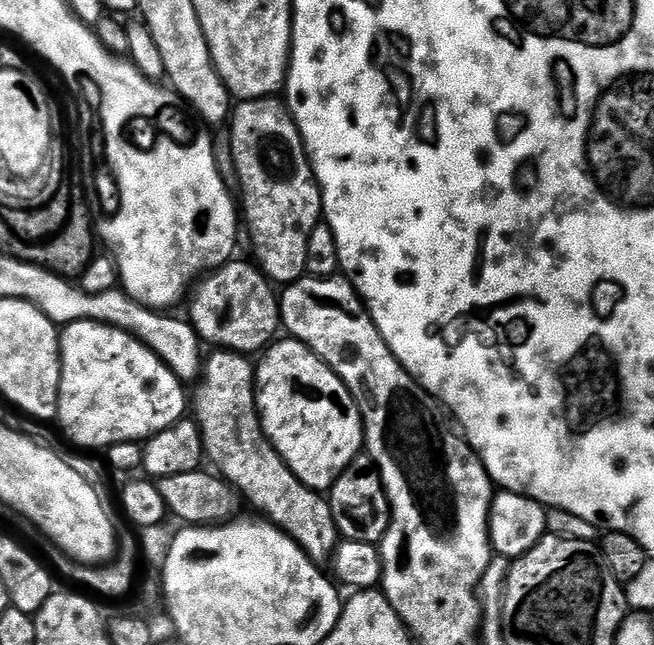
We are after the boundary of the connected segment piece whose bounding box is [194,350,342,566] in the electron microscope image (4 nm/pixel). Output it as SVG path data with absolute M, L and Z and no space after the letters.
M216 350L211 354L213 356L209 360L207 357L203 361L202 375L195 385L196 396L194 392L194 412L196 408L194 419L200 425L200 437L204 440L207 459L213 460L220 467L219 475L260 511L257 513L263 514L300 545L300 549L318 566L327 565L342 539L340 532L334 526L334 514L330 510L327 499L317 489L305 486L293 474L290 466L286 466L284 459L276 452L276 447L268 441L256 410L256 370L253 361L248 361L251 359L242 352Z

